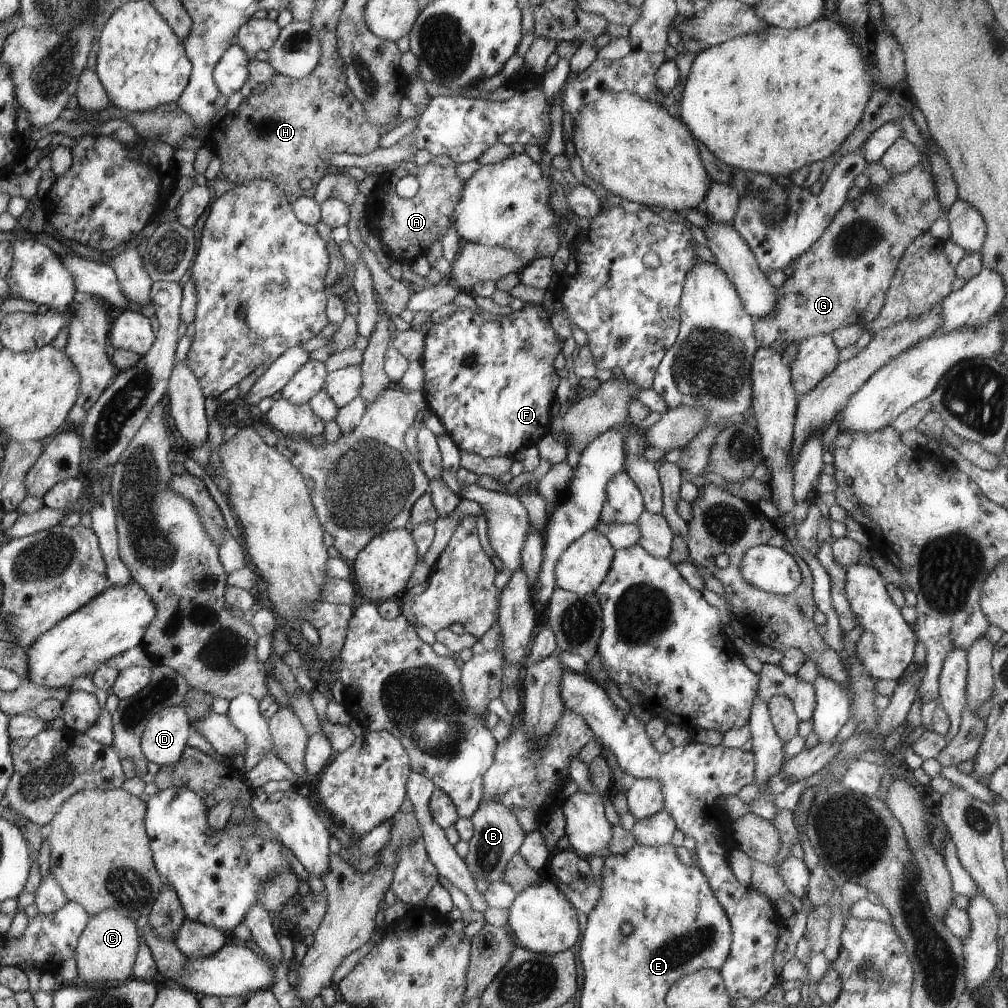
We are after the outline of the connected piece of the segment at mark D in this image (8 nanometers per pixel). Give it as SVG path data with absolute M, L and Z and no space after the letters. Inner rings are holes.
M174 705L155 713L141 736L141 749L150 762L160 766L176 764L185 752L190 736L190 723L186 711Z

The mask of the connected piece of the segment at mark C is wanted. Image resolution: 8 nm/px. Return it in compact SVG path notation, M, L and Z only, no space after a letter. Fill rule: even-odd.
M108 909L93 915L88 926L77 943L74 960L80 981L102 982L102 980L118 980L125 982L132 978L131 970L140 948L140 933L137 923L130 917L122 916L118 911Z

